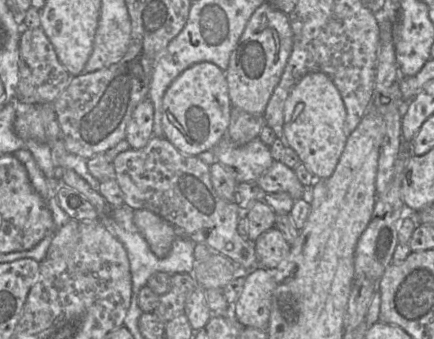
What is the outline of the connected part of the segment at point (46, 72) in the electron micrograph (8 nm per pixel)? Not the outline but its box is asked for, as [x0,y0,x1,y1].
[16,29,72,104]

